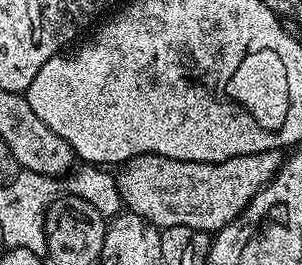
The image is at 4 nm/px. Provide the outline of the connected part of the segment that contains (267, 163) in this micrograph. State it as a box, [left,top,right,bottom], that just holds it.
[116,150,284,233]

